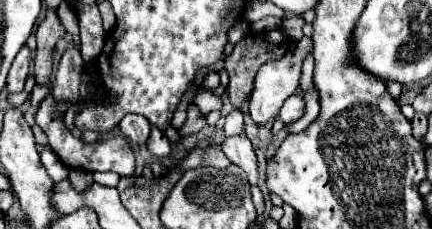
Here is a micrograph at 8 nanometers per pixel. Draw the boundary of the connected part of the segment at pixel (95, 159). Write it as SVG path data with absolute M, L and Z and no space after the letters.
M46 96L42 100L42 104L38 106L36 112L36 124L44 130L44 134L48 136L50 148L56 152L56 156L62 160L62 164L66 168L80 168L86 172L116 172L120 176L132 176L136 170L136 160L134 160L134 152L130 142L124 136L110 136L106 140L98 140L94 144L86 144L82 138L74 138L72 132L66 128L64 124L64 114L58 110L60 102L56 98Z

